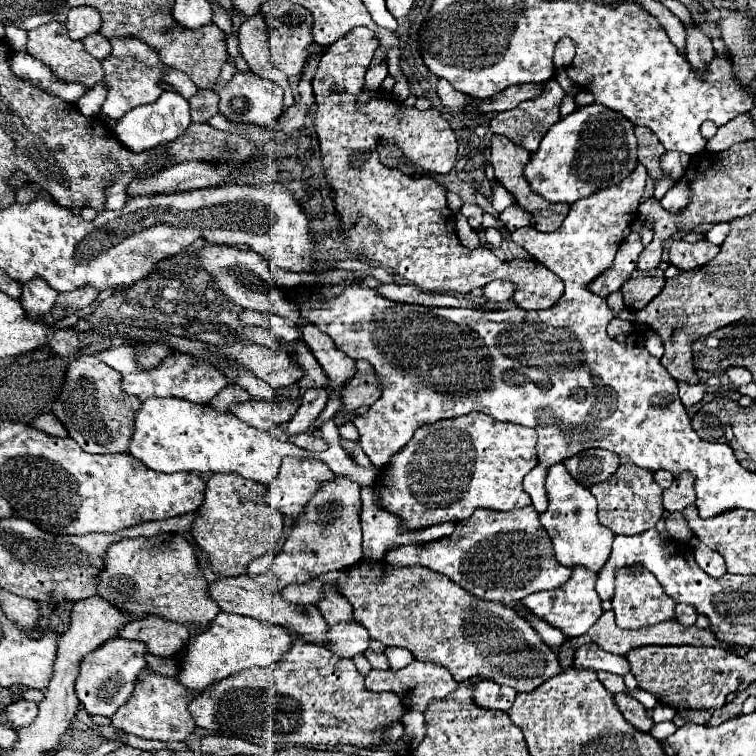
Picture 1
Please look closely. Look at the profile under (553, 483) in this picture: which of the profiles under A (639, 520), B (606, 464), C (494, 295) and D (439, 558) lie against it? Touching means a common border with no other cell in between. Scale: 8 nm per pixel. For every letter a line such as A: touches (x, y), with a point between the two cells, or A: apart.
A: touches (597, 514)
B: touches (573, 477)
C: apart
D: touches (549, 539)

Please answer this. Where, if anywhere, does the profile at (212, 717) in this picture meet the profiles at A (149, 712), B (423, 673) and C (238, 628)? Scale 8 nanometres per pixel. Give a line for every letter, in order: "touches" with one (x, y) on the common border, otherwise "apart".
A: touches (190, 711)
B: touches (384, 691)
C: touches (254, 667)

